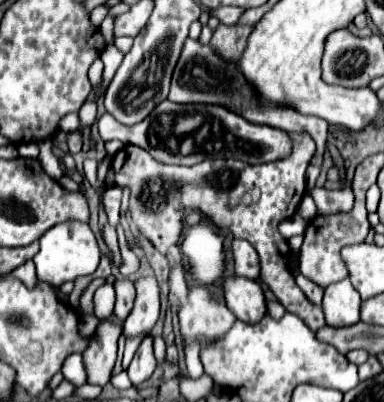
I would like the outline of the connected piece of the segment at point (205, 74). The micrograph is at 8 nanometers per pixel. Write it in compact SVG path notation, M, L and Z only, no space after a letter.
M188 37L184 41L182 55L180 55L176 69L174 69L174 75L172 75L168 99L174 101L174 103L214 103L214 105L226 107L228 111L232 111L232 113L236 113L236 115L240 115L240 117L244 117L252 123L270 125L270 127L278 127L278 129L292 131L292 133L308 133L318 147L310 165L321 166L323 164L326 137L330 133L330 125L324 119L314 117L314 115L304 115L290 105L276 105L276 103L266 101L256 91L256 87L244 77L238 61L226 63L212 45L202 45L198 39Z

